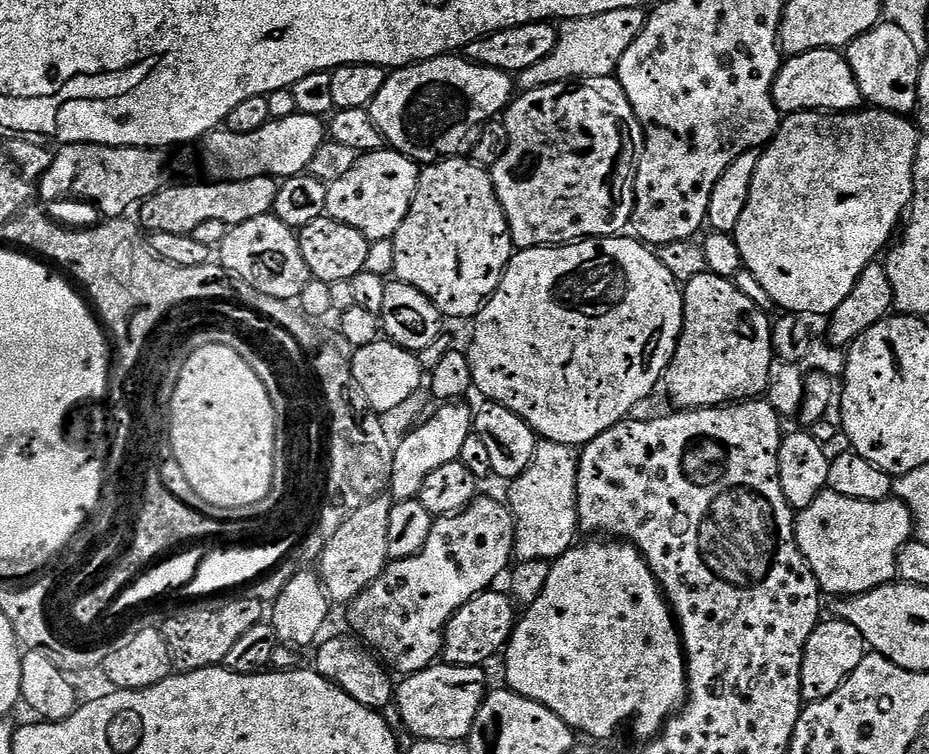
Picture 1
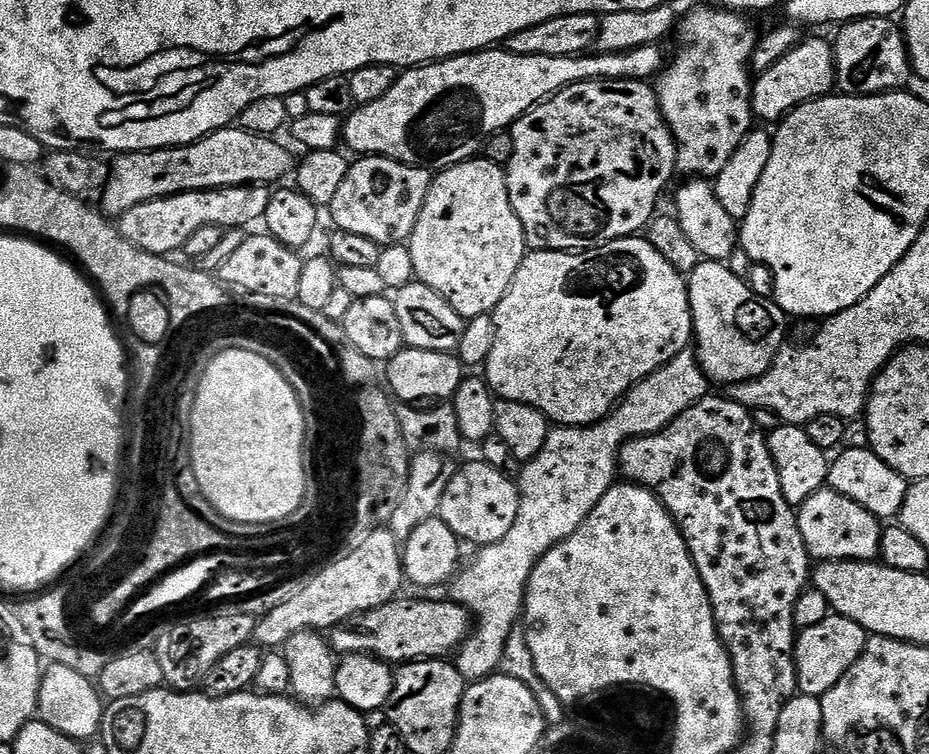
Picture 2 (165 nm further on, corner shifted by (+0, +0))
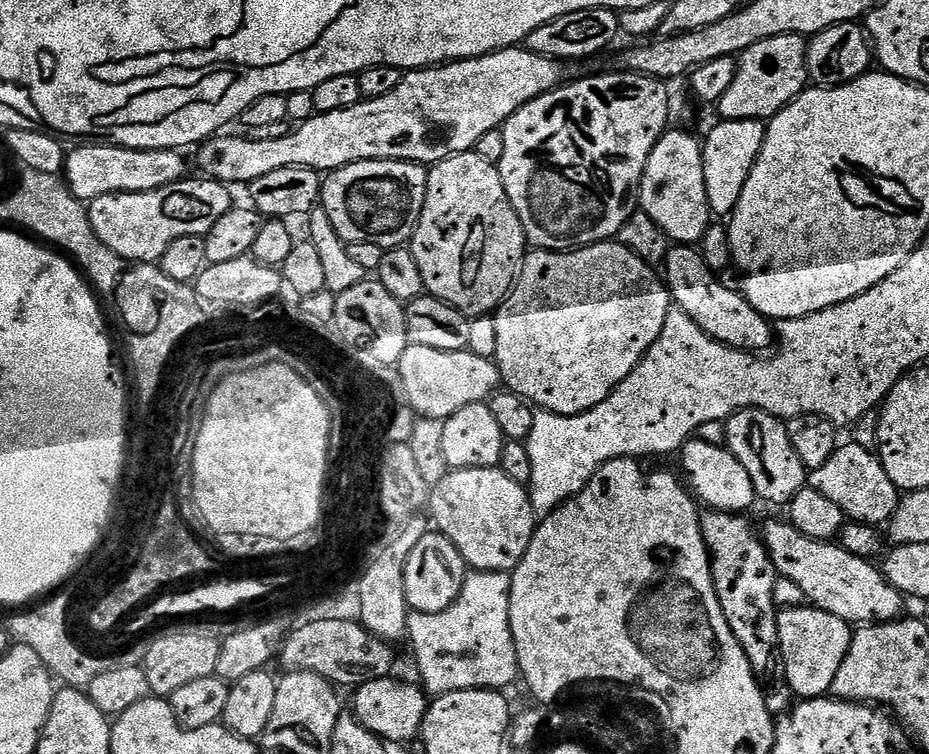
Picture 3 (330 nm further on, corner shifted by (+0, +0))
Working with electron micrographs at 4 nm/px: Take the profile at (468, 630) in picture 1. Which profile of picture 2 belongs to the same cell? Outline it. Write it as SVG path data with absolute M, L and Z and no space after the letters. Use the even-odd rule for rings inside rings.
M397 598L378 606L369 612L358 614L327 633L326 640L333 653L341 657L360 653L375 656L392 666L399 666L414 660L442 660L451 657L464 643L465 636L470 631L470 620L459 604L452 603L451 599L444 600L404 600Z

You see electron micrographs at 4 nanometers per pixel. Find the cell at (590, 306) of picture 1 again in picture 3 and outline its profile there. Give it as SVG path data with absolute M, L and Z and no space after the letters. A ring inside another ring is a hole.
M619 242L590 244L586 248L577 248L570 252L529 251L525 255L512 291L509 292L503 304L494 313L498 326L498 350L494 359L496 368L500 371L503 387L507 391L518 394L537 409L554 414L577 416L596 408L598 402L605 400L635 370L640 359L650 350L650 346L654 346L658 334L662 334L662 325L666 323L666 314L674 307L674 301L668 291L667 283L661 277L659 280L656 277L656 272L657 269L653 265L647 264L645 260L623 248Z

